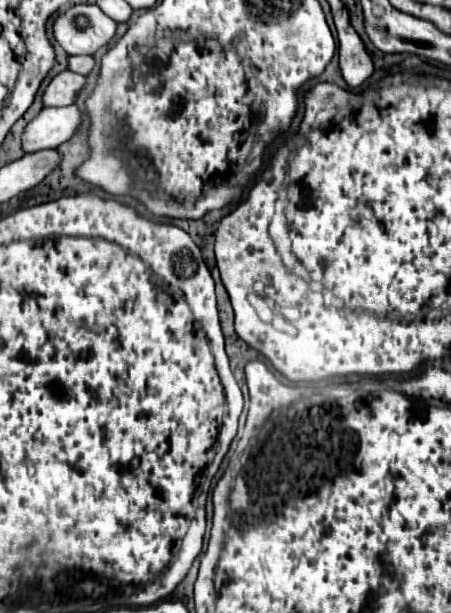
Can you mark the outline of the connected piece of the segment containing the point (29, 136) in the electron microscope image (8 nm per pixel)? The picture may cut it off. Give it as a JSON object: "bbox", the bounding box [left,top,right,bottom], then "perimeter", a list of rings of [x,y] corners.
{"bbox":[23,104,81,152],"perimeter":[[[75,104],[65,108],[43,108],[23,132],[23,150],[37,152],[43,148],[57,148],[71,140],[79,126],[81,110]]]}

